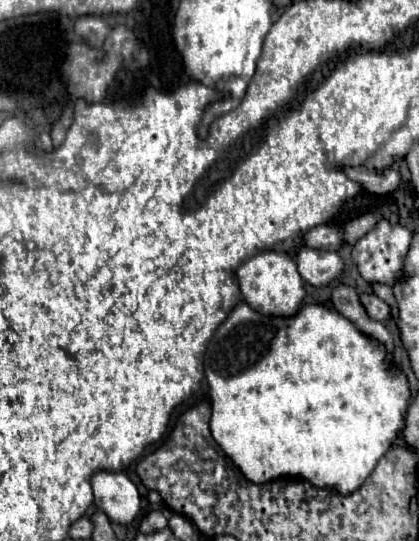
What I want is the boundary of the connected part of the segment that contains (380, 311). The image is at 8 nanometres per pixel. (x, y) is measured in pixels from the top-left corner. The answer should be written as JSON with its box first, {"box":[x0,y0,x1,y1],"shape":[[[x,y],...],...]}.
{"box":[361,294,391,322],"shape":[[[361,294],[361,304],[365,306],[367,314],[373,320],[387,322],[391,318],[391,306],[387,302],[383,302],[381,298],[377,298],[375,294]]]}

